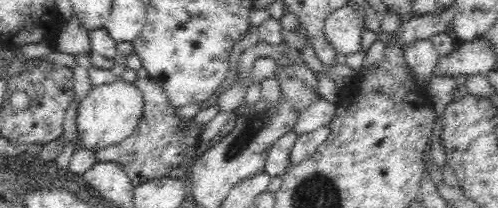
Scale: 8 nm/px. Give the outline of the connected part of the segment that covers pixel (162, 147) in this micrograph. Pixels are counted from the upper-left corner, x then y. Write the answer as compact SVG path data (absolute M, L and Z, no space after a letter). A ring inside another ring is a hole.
M149 77L138 78L133 85L141 91L143 112L133 134L123 142L103 149L95 150L99 163L117 163L126 172L133 186L139 186L154 178L187 179L191 158L196 155L199 146L201 126L195 125L193 119L181 119L175 115L175 108L167 103L165 91Z

